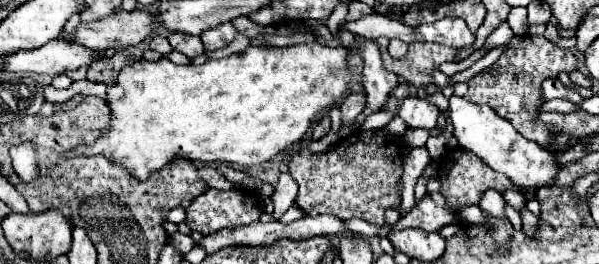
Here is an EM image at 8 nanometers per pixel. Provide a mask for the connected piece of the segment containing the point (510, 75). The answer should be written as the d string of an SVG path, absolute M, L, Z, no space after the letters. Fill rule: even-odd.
M535 35L513 37L505 51L501 53L501 57L493 63L493 67L469 79L467 83L469 91L465 93L465 99L477 105L489 105L499 117L507 119L523 137L535 141L549 153L557 153L551 149L551 141L555 139L553 129L543 123L537 123L537 115L541 113L541 105L545 103L545 99L541 97L541 83L549 77L557 77L557 73L563 69L573 71L575 63L577 57L571 51L559 49L545 37Z

